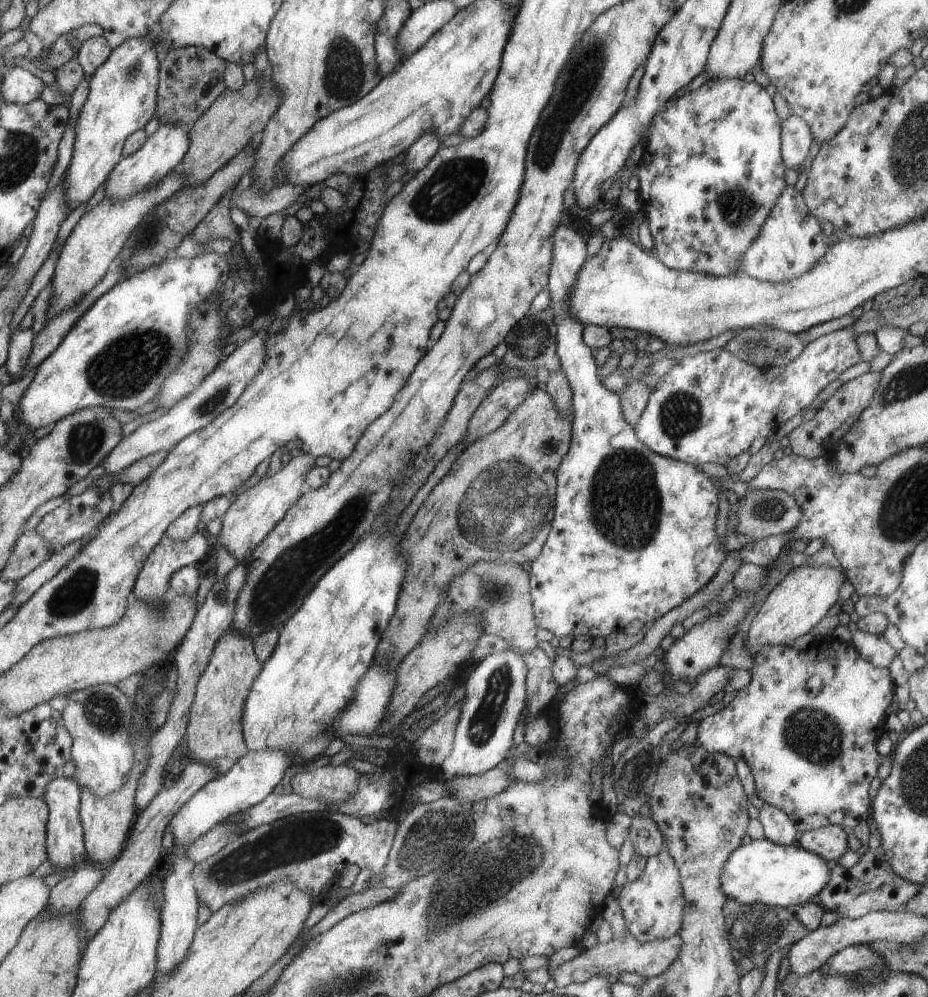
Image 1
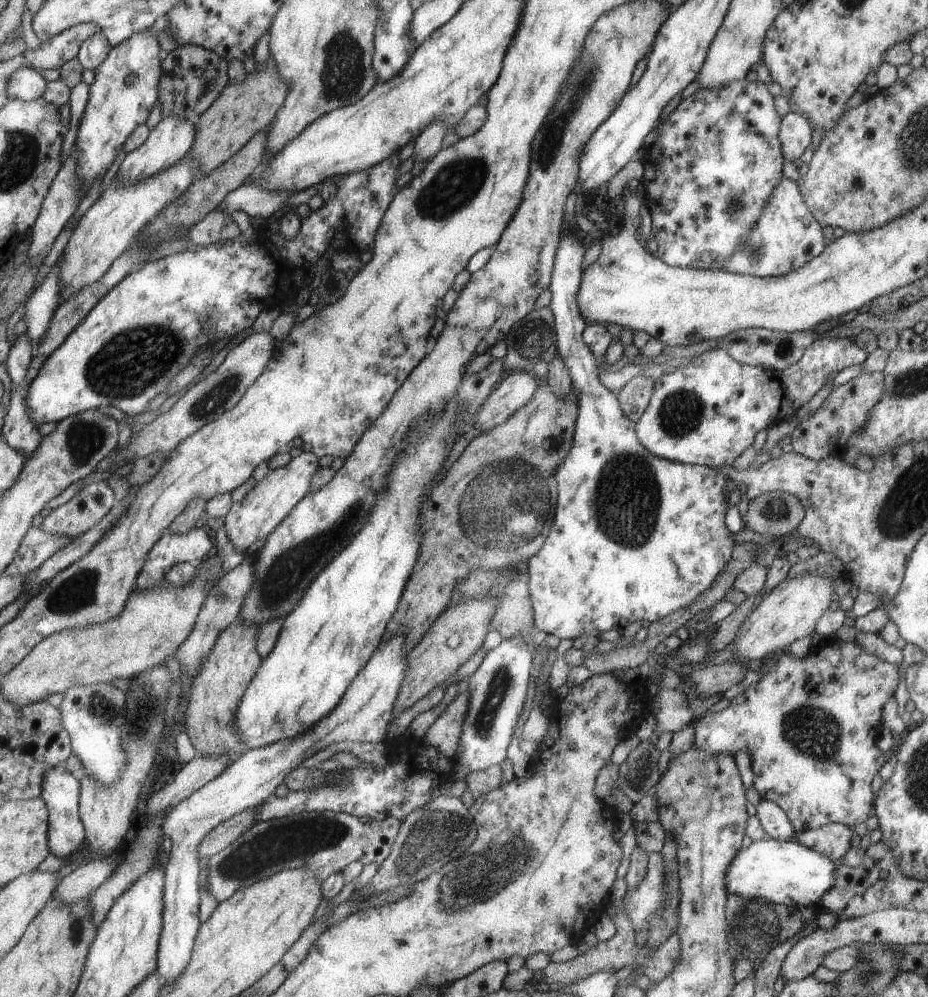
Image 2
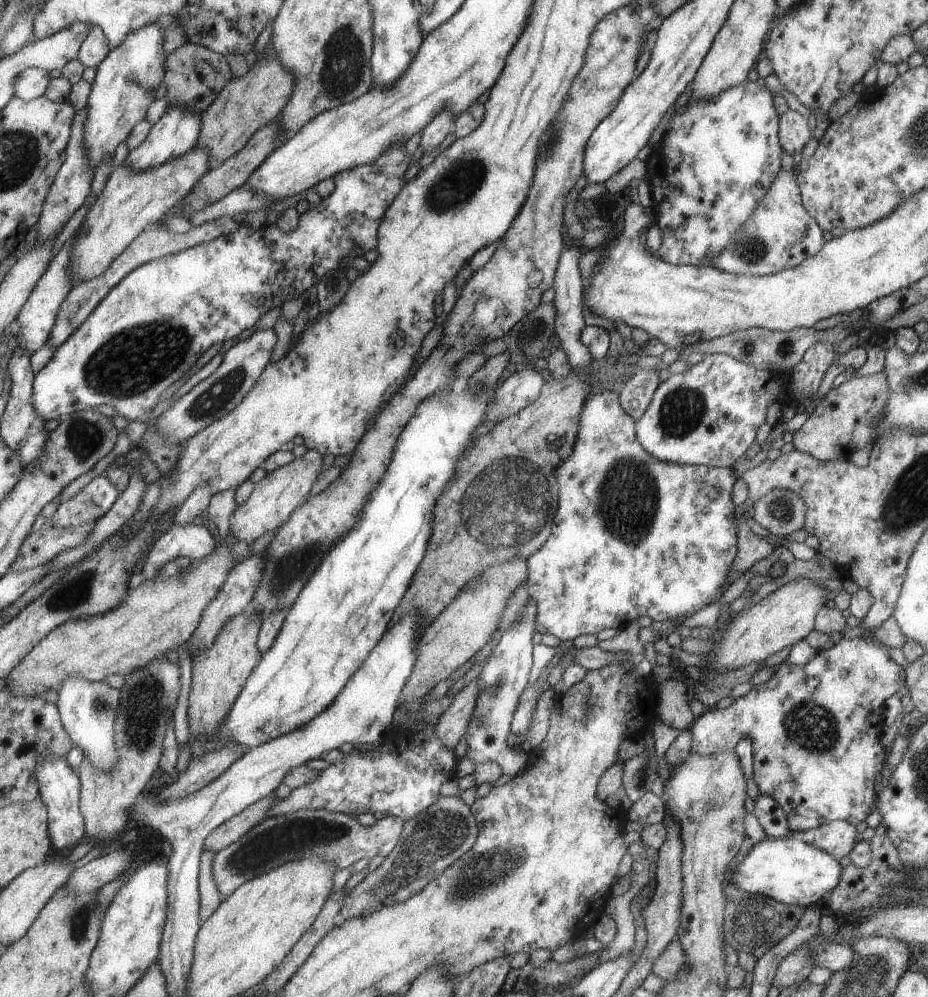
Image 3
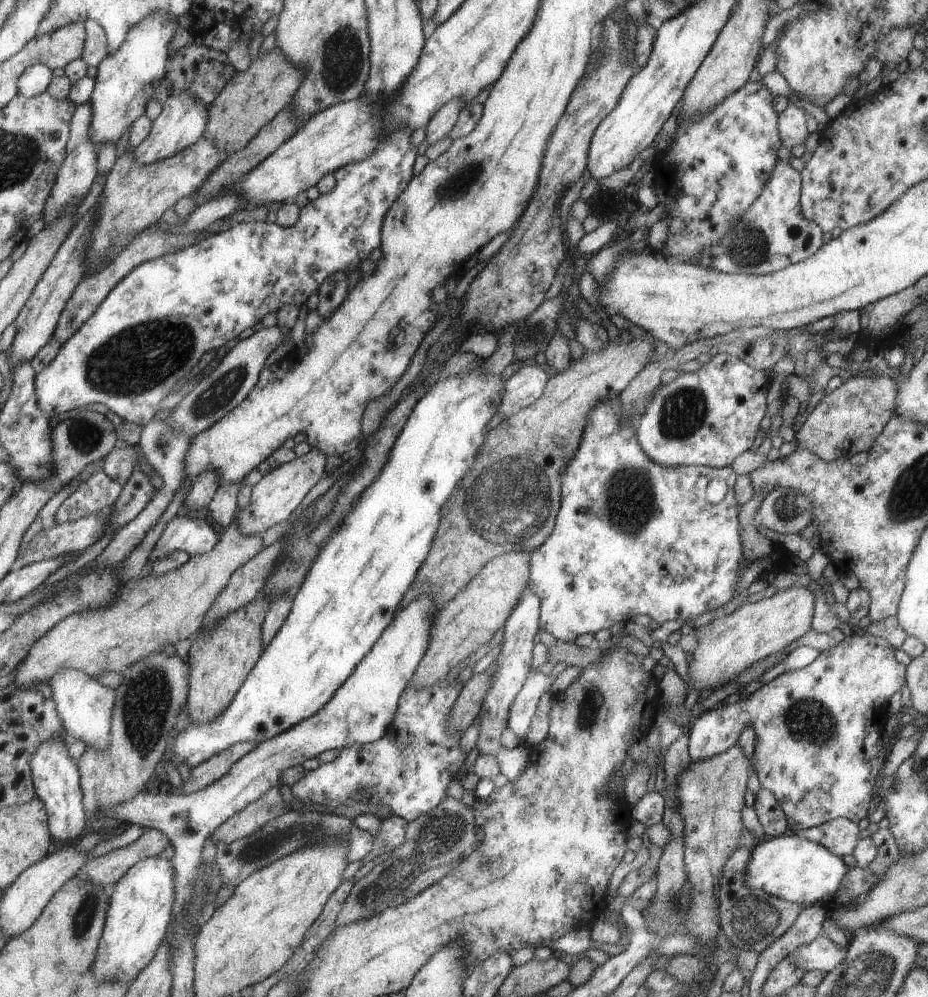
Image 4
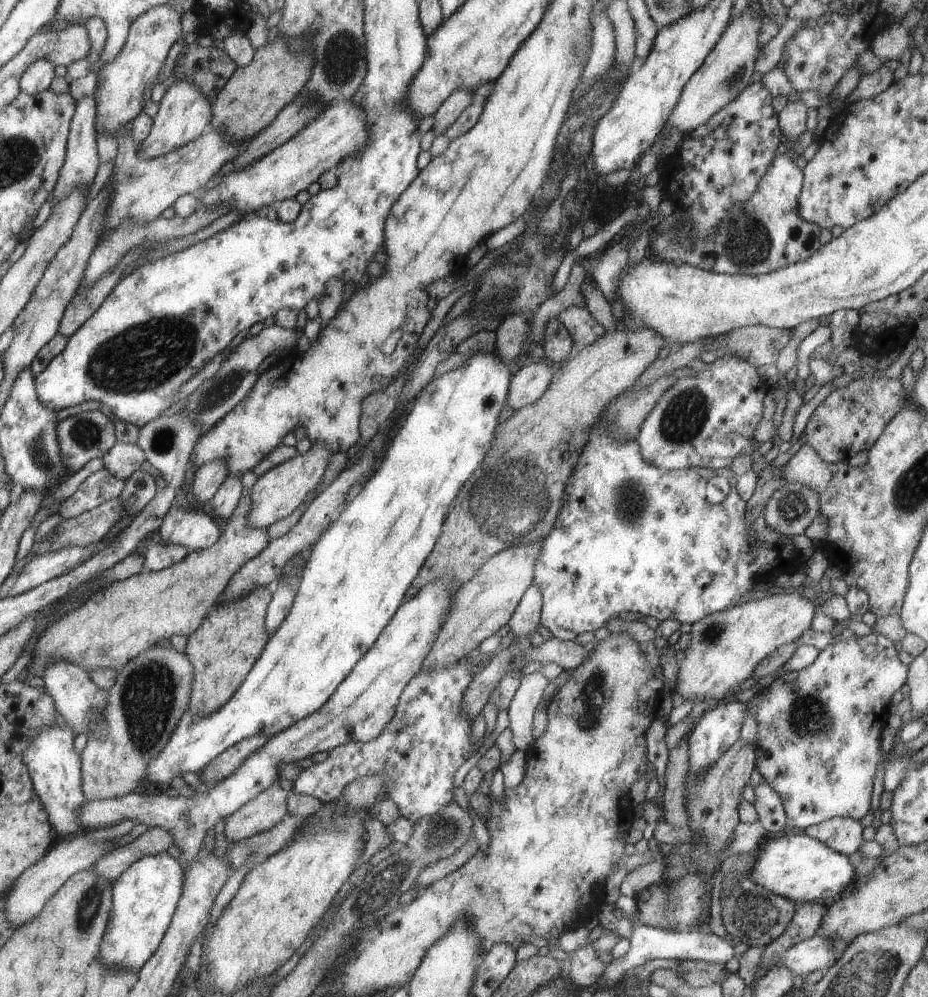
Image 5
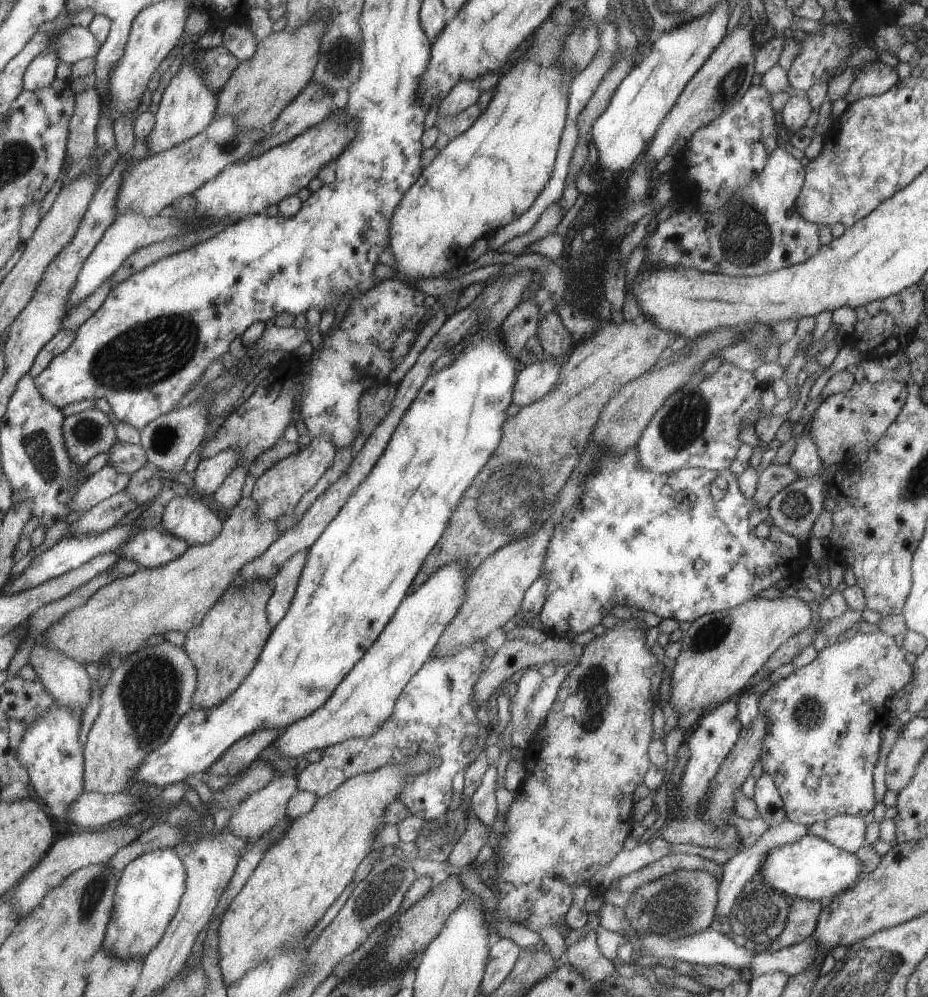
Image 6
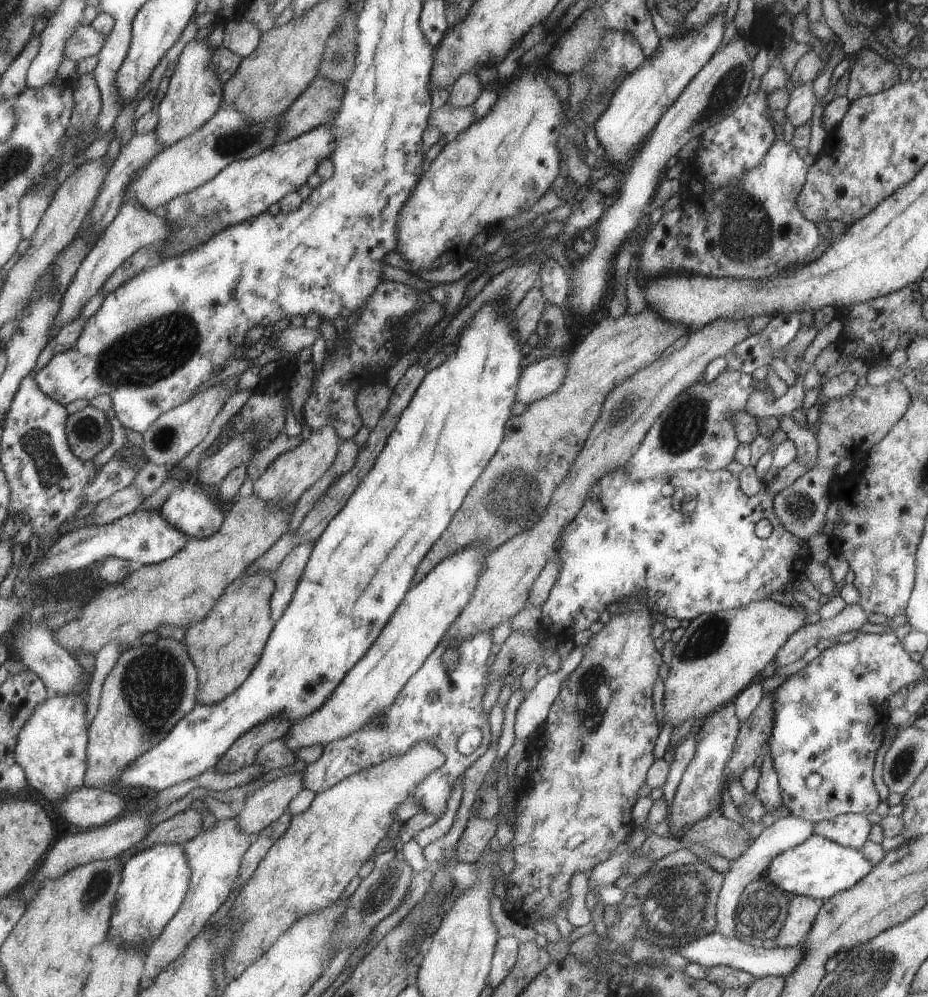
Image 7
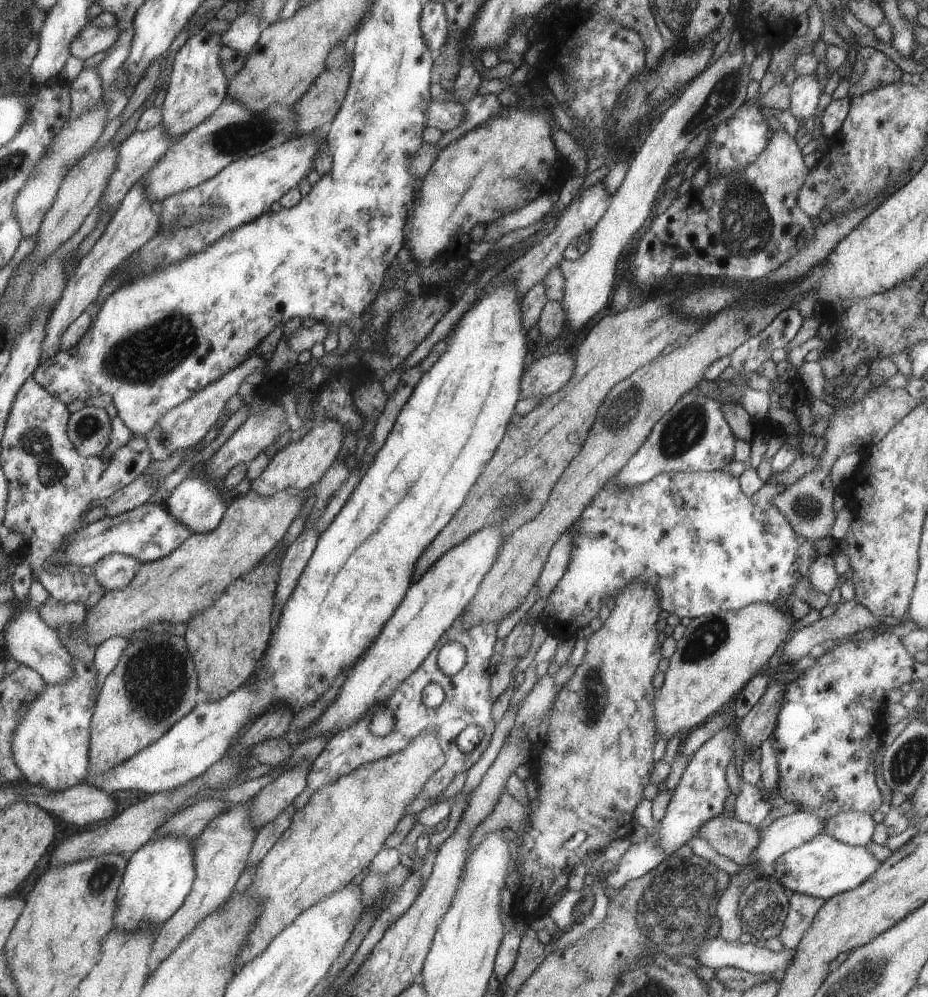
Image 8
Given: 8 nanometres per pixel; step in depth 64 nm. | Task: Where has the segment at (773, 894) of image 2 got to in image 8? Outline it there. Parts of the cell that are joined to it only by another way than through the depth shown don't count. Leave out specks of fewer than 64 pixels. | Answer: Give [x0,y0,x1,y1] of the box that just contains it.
[772,833,881,900]

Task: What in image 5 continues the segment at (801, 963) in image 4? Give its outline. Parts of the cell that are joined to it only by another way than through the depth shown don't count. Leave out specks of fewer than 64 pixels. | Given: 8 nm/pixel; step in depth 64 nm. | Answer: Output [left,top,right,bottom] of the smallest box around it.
[773,932,838,979]

